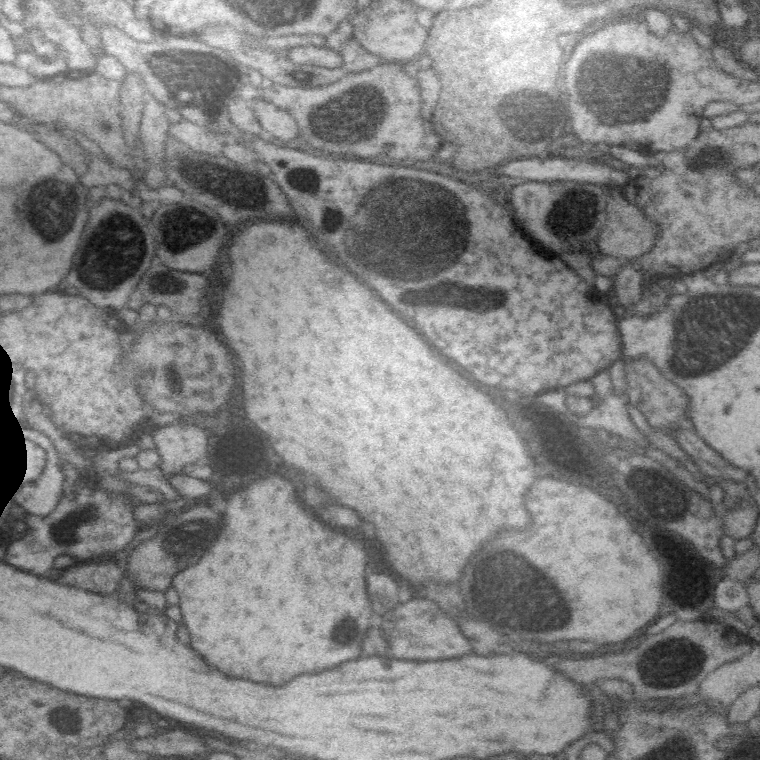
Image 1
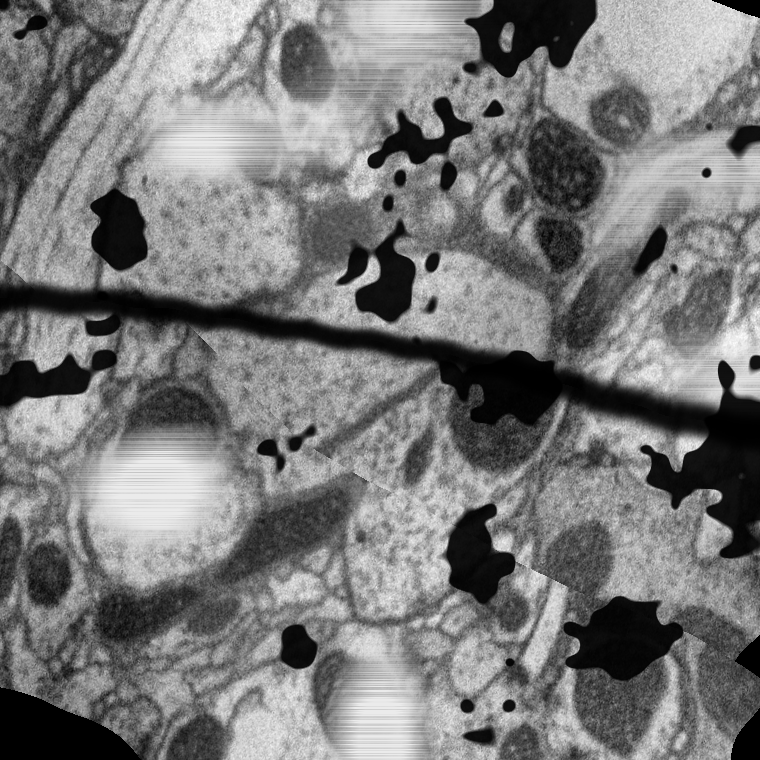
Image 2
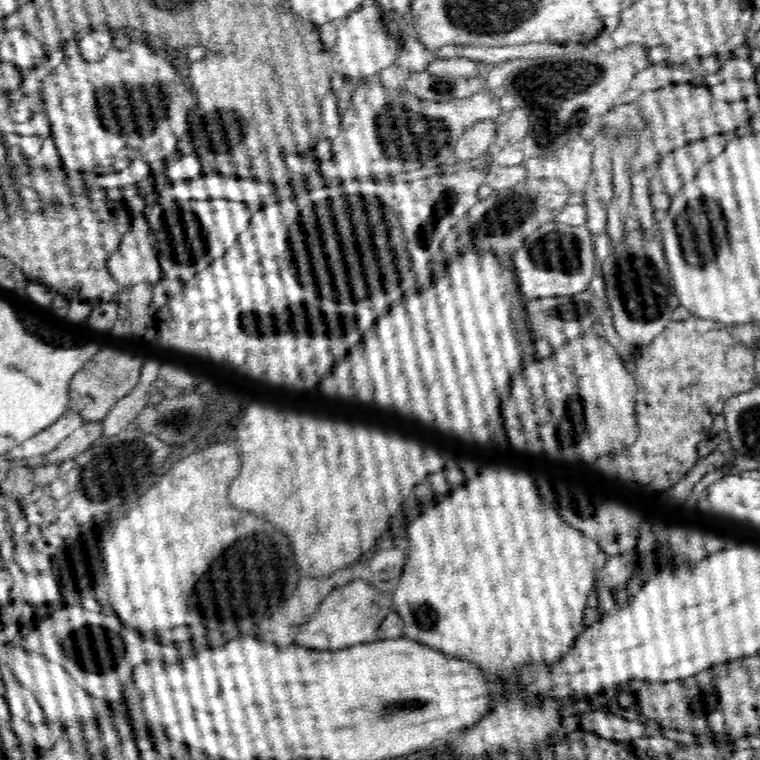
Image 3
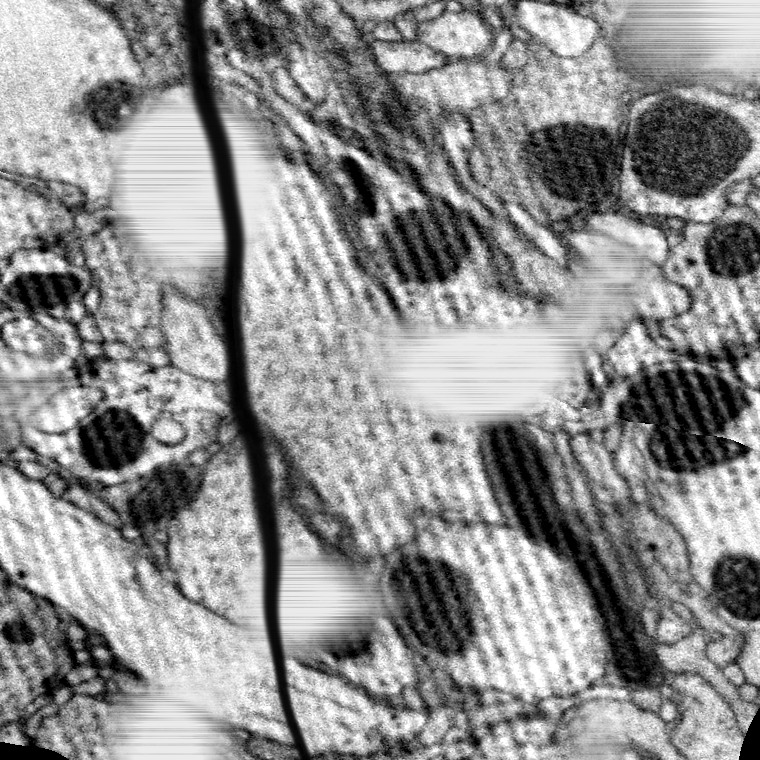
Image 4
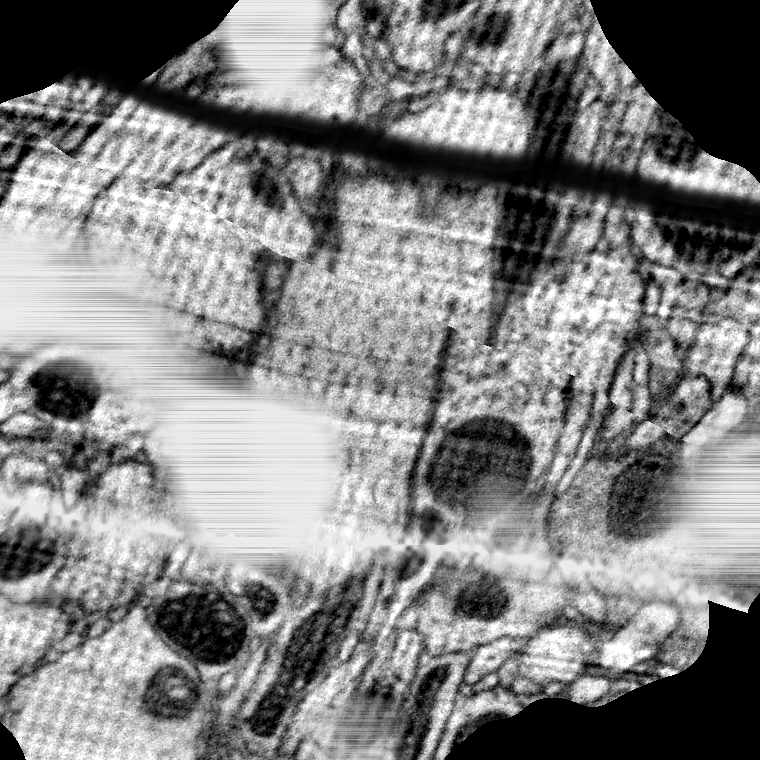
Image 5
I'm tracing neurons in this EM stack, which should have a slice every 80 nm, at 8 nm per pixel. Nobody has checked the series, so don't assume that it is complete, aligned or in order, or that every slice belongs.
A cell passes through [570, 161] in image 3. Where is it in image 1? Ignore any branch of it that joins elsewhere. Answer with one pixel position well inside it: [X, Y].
[199, 142]

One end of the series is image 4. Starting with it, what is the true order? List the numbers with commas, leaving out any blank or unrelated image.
4, 5, 2, 1, 3

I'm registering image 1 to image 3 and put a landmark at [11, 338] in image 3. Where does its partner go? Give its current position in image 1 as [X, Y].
[756, 361]

